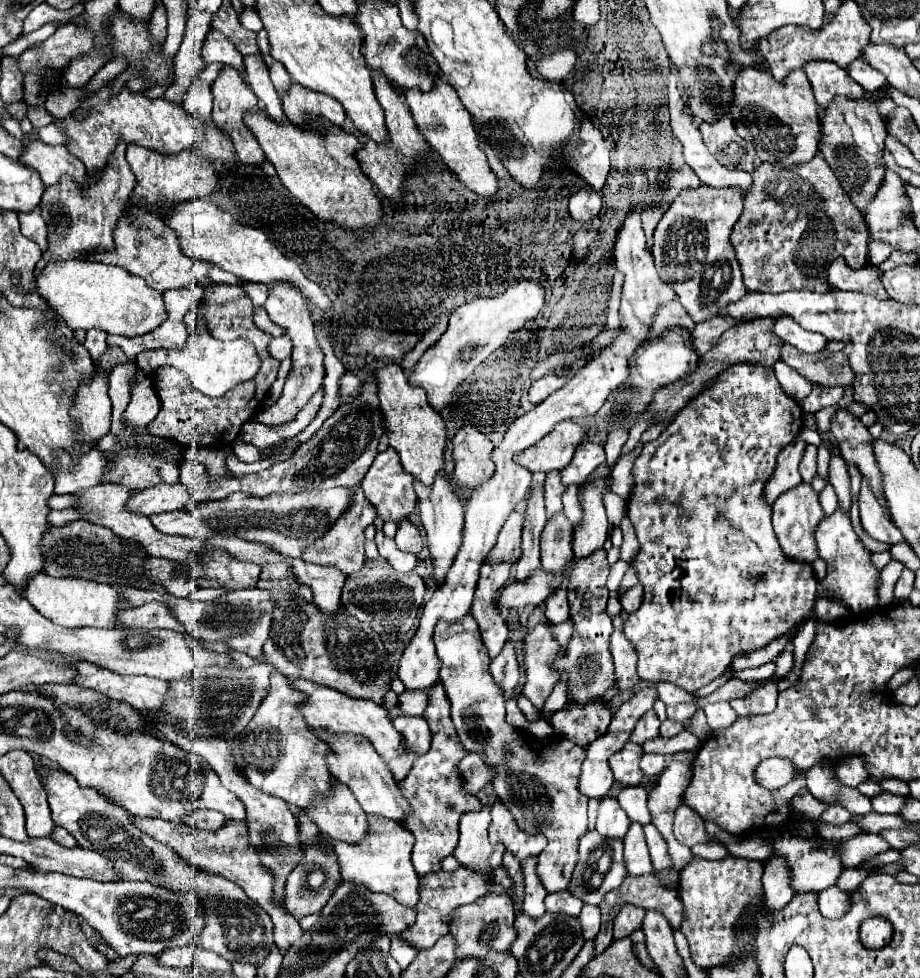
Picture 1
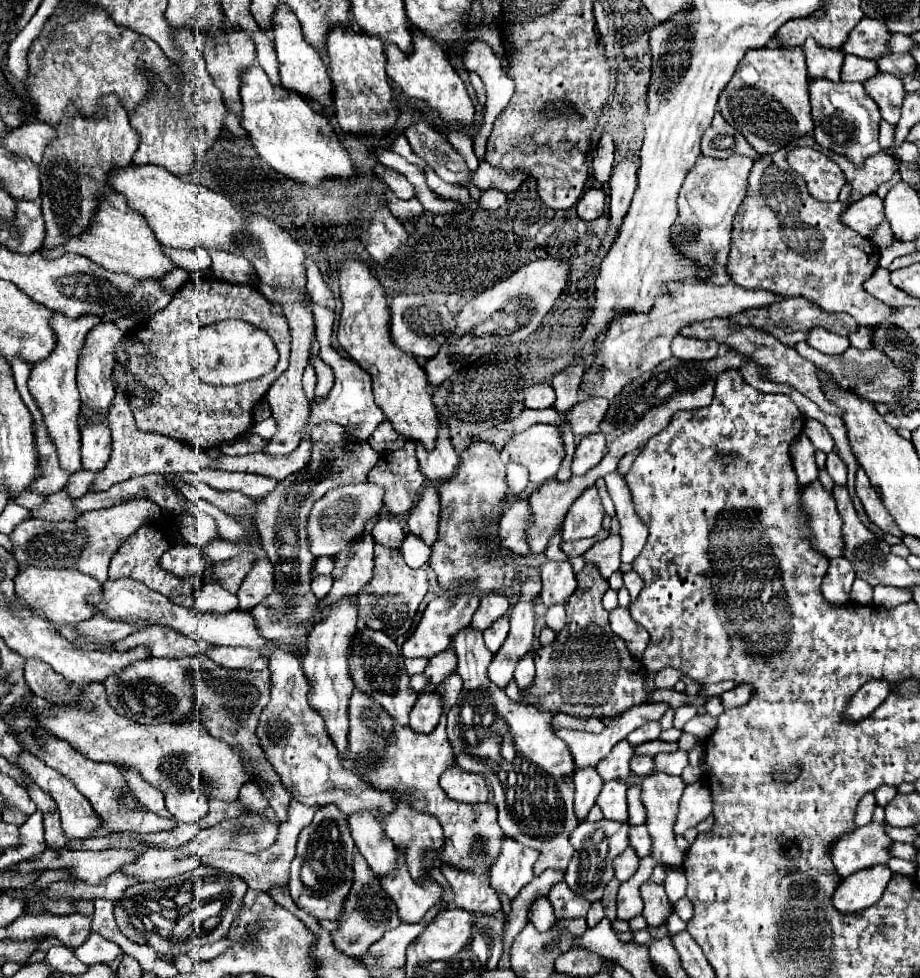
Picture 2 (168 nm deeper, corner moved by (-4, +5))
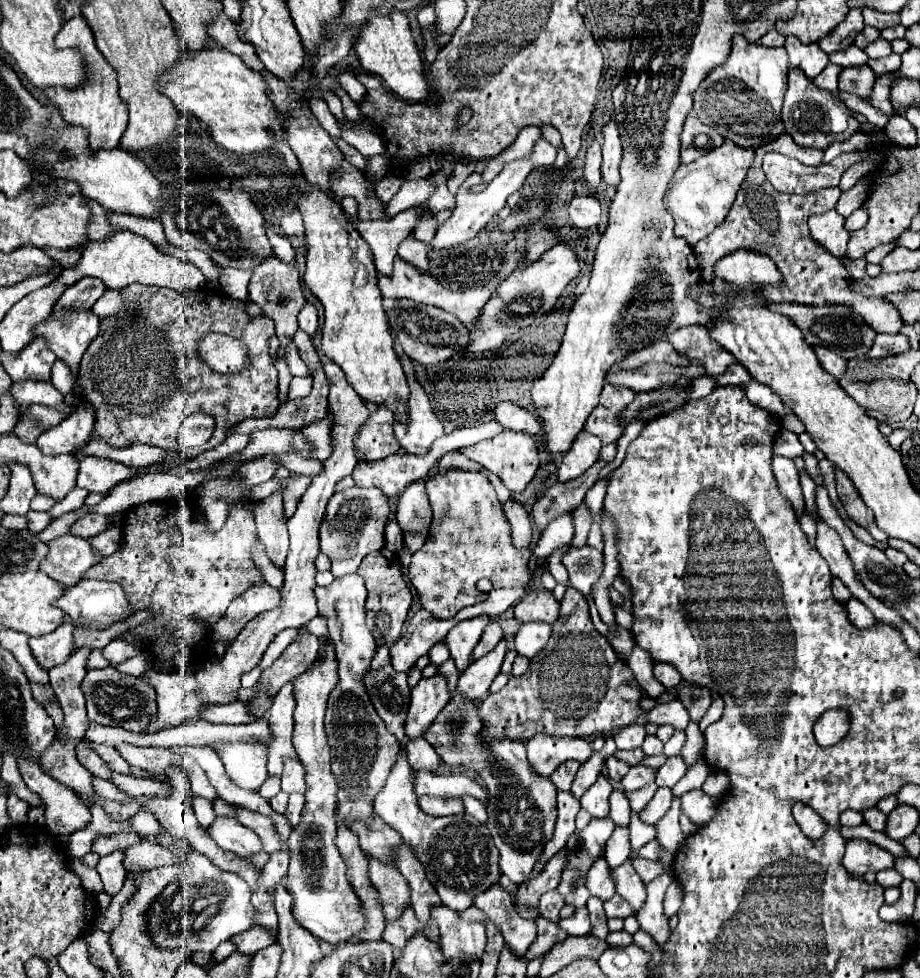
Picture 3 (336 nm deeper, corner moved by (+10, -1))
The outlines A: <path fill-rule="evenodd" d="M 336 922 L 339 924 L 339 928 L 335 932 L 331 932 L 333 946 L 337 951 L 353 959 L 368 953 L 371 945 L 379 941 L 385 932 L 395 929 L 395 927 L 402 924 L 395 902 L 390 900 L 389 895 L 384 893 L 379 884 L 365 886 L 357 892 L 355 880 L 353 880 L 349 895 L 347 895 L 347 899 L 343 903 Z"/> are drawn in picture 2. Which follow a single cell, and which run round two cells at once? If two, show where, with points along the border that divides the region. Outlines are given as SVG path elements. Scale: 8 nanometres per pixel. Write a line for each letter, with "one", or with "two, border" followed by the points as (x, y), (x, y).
A: one

